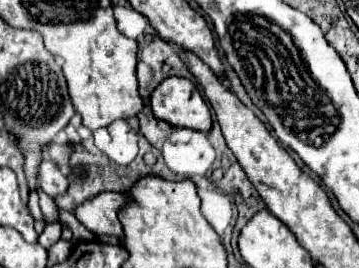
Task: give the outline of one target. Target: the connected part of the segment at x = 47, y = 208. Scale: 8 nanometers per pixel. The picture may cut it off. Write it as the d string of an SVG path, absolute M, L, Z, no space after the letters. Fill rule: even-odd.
M37 188L39 199L41 199L41 211L45 215L45 221L57 221L57 207L49 195L45 195L40 188Z

